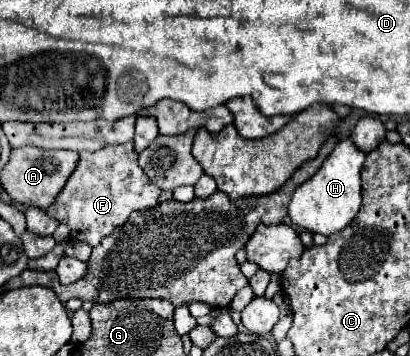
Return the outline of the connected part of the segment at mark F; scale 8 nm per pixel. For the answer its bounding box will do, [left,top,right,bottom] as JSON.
[46,141,160,247]

